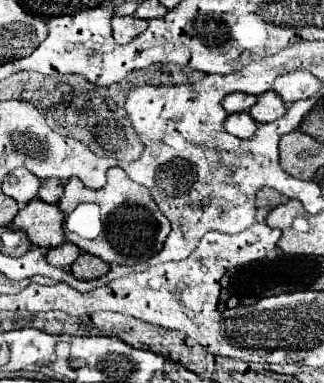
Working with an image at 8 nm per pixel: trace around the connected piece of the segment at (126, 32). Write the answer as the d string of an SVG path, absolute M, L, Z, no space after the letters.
M114 16L112 18L112 36L116 44L128 44L134 36L148 28L148 20L140 20L134 16Z

